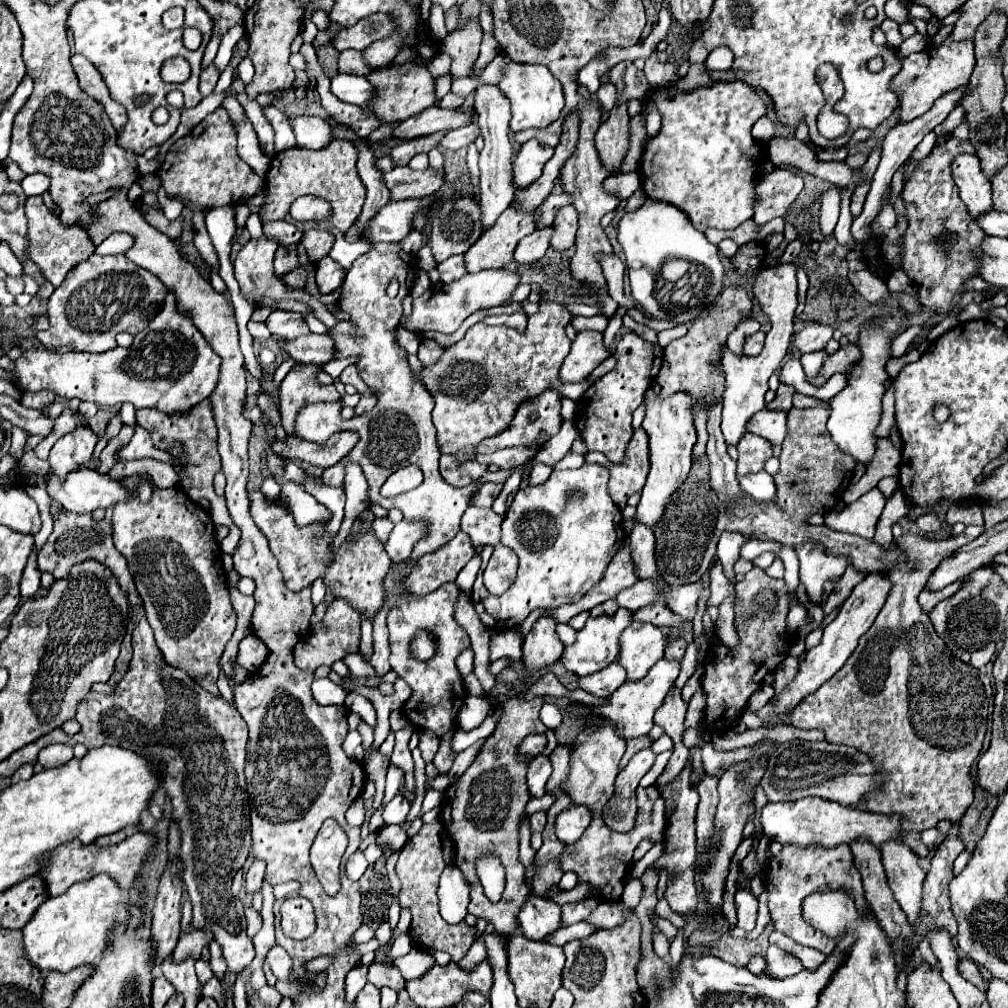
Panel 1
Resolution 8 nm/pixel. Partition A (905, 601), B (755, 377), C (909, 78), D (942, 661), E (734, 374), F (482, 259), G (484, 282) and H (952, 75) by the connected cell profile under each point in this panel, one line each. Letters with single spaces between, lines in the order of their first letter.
A D
B E
C H
F
G

